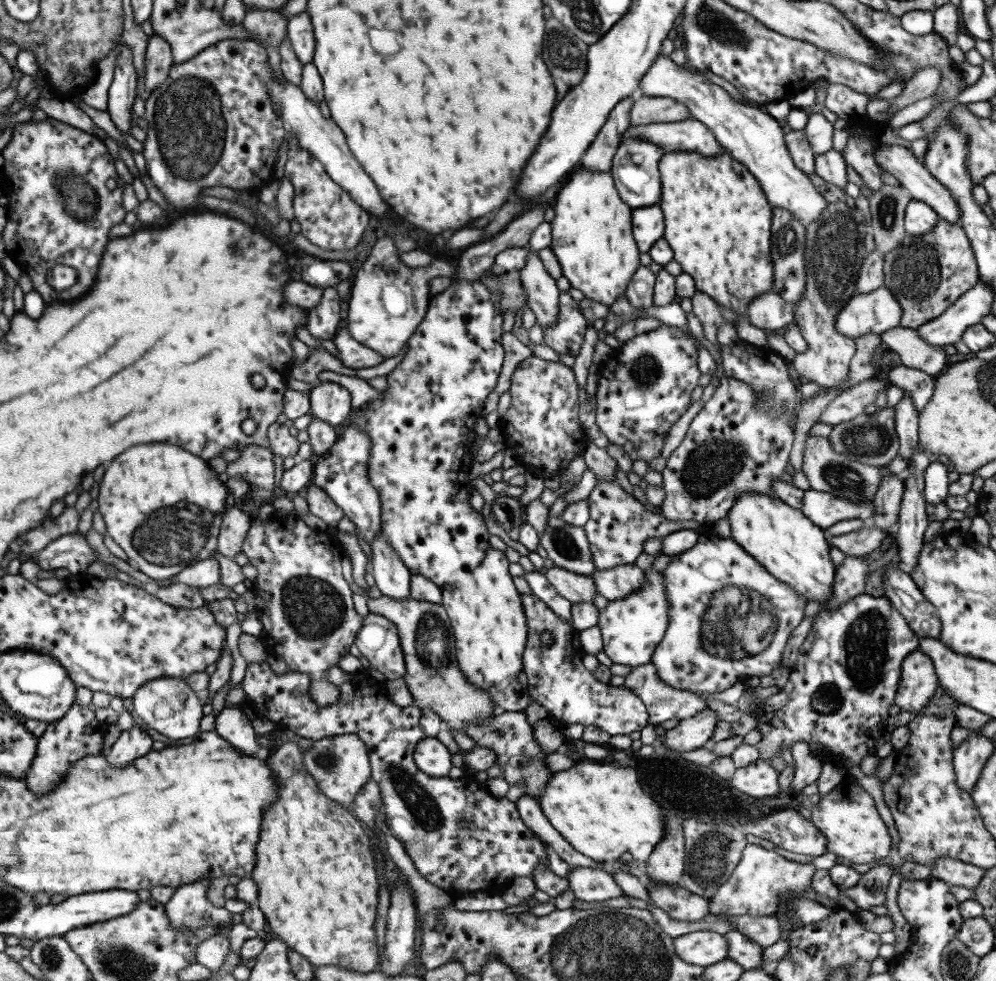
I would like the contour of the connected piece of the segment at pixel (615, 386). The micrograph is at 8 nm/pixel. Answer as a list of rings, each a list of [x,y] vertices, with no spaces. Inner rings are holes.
[[[662,325],[658,330],[628,340],[617,350],[616,356],[601,366],[594,400],[595,424],[608,437],[610,444],[621,446],[632,460],[650,463],[652,458],[660,456],[668,431],[689,408],[692,390],[698,385],[701,375],[697,365],[698,346],[702,346],[701,342],[691,333]]]

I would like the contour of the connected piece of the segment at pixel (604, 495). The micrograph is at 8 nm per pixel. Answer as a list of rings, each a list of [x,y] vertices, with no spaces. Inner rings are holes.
[[[602,481],[587,497],[589,504],[589,519],[583,527],[590,543],[590,550],[597,570],[614,568],[623,564],[632,564],[644,552],[644,545],[651,538],[665,537],[670,531],[676,532],[681,528],[694,530],[701,534],[710,532],[703,530],[704,523],[696,521],[670,522],[662,514],[656,515],[636,497],[627,494],[617,481]]]

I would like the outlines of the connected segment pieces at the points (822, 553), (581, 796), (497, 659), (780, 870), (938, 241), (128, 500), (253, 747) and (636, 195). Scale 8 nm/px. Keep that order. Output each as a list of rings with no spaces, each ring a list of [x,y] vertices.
[[[742,493],[727,514],[731,538],[750,553],[774,578],[789,584],[807,601],[824,604],[832,596],[836,565],[830,559],[826,530],[816,526],[801,510],[776,496]]]
[[[584,759],[570,769],[551,776],[539,799],[542,810],[552,827],[574,848],[596,862],[630,860],[632,863],[647,862],[656,845],[666,834],[664,810],[640,788],[636,772],[630,768],[616,768]]]
[[[486,549],[486,556],[478,565],[476,571],[469,572],[464,578],[449,586],[441,587],[443,599],[442,606],[446,609],[450,619],[450,626],[454,633],[454,646],[456,647],[456,660],[459,669],[467,678],[468,683],[476,685],[490,693],[492,703],[501,711],[522,711],[530,704],[529,685],[524,672],[523,652],[527,645],[528,627],[524,614],[521,595],[517,591],[513,576],[508,571],[509,562],[504,551]]]
[[[748,843],[743,850],[741,861],[734,868],[728,880],[718,888],[709,899],[709,909],[712,914],[727,916],[770,916],[774,915],[781,902],[787,898],[801,895],[810,890],[812,876],[816,872],[812,863],[802,863],[786,859],[773,850],[760,845]]]
[[[940,219],[932,231],[918,237],[907,236],[900,248],[883,258],[883,286],[888,288],[902,307],[901,326],[917,329],[924,323],[938,318],[962,294],[972,290],[980,280],[978,266],[968,236],[959,224]]]
[[[138,444],[116,456],[114,464],[106,468],[104,480],[100,484],[98,511],[103,516],[107,534],[120,545],[137,569],[150,578],[164,580],[187,566],[207,559],[217,550],[222,515],[229,506],[228,493],[226,483],[220,482],[218,473],[203,458],[172,444]]]
[[[241,705],[222,708],[216,718],[214,731],[228,741],[230,746],[234,746],[238,754],[242,756],[256,758],[264,755],[264,750],[258,744],[257,735],[252,728],[251,720],[247,719]]]
[[[640,137],[624,139],[617,148],[611,167],[616,190],[630,209],[659,205],[662,194],[659,160],[665,155],[664,147]]]

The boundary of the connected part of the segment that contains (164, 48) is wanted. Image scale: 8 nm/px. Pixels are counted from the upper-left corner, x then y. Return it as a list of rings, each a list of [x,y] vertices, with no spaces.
[[[154,33],[147,43],[146,58],[145,58],[145,73],[146,73],[146,92],[152,92],[160,86],[163,80],[168,76],[169,68],[174,64],[172,49],[166,39]]]

